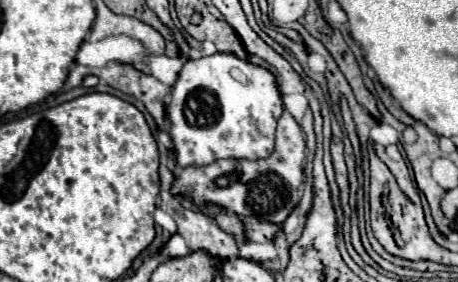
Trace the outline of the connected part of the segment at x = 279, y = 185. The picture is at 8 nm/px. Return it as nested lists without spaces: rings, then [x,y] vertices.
[[[285,111],[277,125],[275,153],[263,161],[215,161],[205,167],[175,171],[171,195],[189,199],[193,205],[217,205],[241,219],[257,217],[269,223],[283,223],[299,205],[297,189],[303,183],[305,137],[299,123]]]

